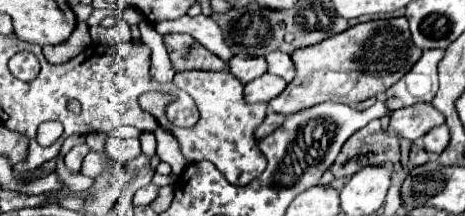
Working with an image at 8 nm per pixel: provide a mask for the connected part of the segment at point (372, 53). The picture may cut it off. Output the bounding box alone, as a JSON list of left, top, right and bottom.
[269,18,423,116]

